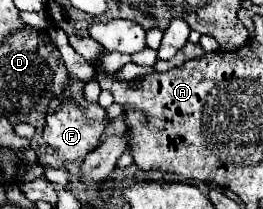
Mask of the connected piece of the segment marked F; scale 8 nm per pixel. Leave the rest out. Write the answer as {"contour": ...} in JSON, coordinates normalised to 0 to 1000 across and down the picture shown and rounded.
{"contour":[[[274,378],[274,407],[228,464],[213,464],[198,483],[190,560],[175,560],[175,598],[167,598],[167,636],[160,636],[175,694],[198,703],[221,732],[221,751],[259,780],[319,761],[342,722],[357,722],[365,694],[380,684],[380,646],[388,646],[395,608],[411,598],[395,522],[380,502],[342,502],[335,483],[319,483],[312,416],[319,416],[319,397]]]}

